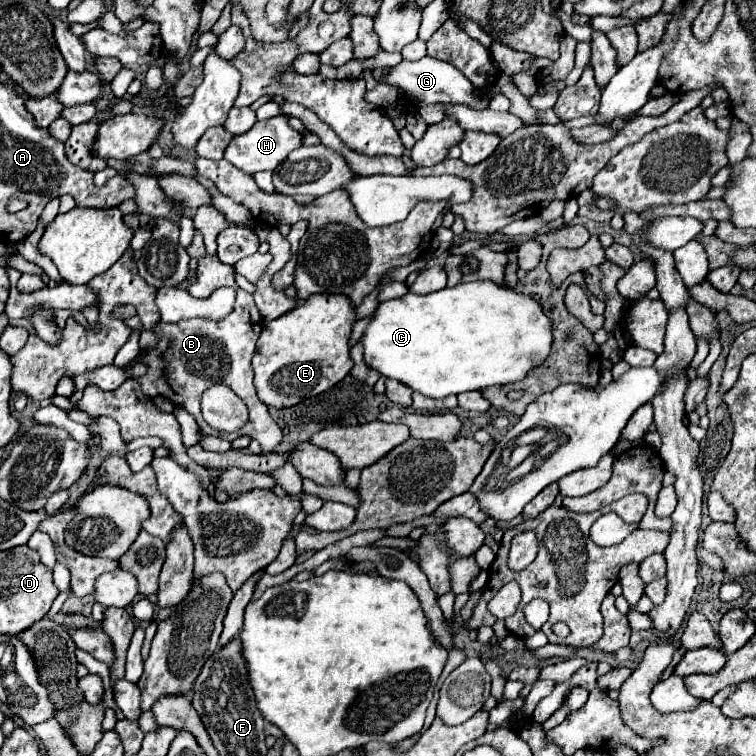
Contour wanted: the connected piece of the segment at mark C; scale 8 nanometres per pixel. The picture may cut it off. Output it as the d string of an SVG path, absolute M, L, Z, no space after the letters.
M493 281L461 283L429 295L405 293L403 297L383 301L377 305L375 315L361 337L363 359L371 369L435 399L521 381L529 369L547 359L551 341L551 321L539 303L513 289L499 287Z

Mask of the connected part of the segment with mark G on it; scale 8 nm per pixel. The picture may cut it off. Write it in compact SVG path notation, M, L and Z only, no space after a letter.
M423 57L419 61L403 61L387 73L387 81L395 87L401 87L407 97L419 105L433 105L433 103L463 103L467 107L483 109L489 105L489 99L483 93L477 93L471 83L467 83L467 77L451 67L451 63L435 59L435 57Z

